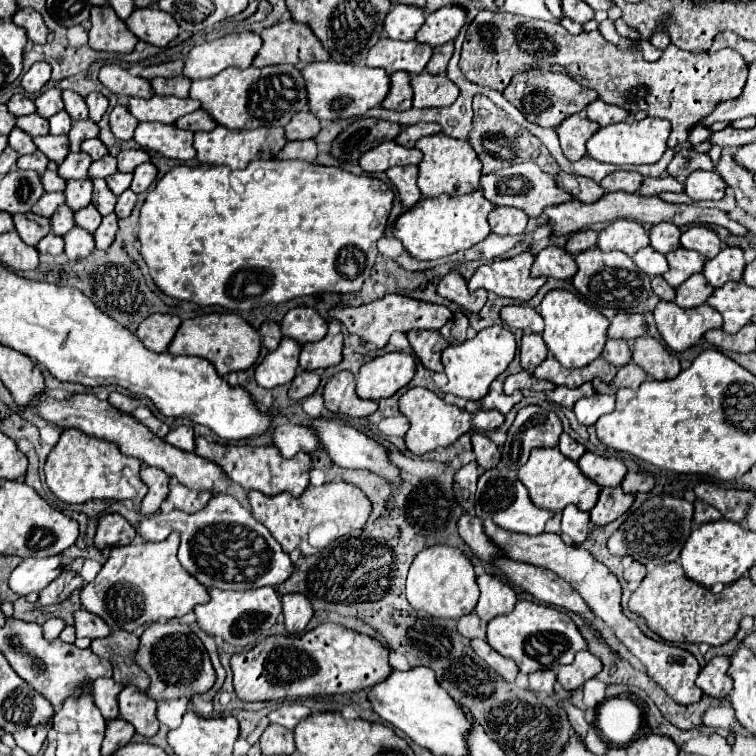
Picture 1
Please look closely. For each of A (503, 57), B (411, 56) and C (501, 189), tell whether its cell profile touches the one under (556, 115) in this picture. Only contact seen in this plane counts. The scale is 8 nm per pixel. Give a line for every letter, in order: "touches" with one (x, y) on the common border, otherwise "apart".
A: touches (569, 76)
B: apart
C: apart

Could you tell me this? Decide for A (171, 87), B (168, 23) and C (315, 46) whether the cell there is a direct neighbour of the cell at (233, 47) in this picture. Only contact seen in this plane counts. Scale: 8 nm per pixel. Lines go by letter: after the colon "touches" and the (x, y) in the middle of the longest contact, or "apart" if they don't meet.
A: touches (187, 77)
B: apart
C: touches (260, 48)

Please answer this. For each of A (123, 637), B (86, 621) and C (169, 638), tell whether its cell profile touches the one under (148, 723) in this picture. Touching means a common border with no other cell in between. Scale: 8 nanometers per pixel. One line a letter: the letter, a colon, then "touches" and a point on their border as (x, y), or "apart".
A: touches (135, 686)
B: apart
C: touches (149, 697)

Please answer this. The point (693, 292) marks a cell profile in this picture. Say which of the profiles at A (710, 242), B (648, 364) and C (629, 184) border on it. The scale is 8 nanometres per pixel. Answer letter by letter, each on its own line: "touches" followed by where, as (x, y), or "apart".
A: apart
B: apart
C: apart

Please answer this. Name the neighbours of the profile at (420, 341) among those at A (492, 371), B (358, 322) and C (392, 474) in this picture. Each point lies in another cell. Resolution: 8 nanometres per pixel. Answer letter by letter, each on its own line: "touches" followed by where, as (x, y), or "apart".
A: touches (440, 357)
B: touches (422, 329)
C: apart

